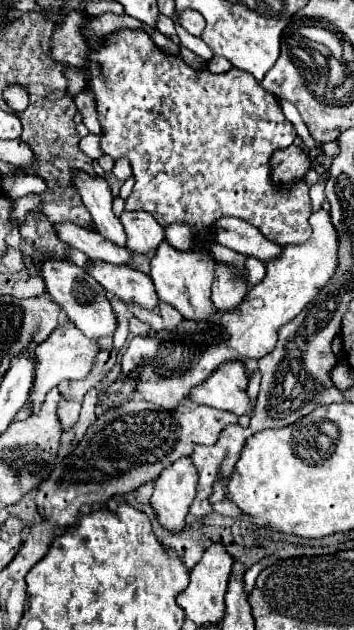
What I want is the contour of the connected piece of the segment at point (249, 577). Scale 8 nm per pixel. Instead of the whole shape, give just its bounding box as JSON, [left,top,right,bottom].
[243,558,273,594]

